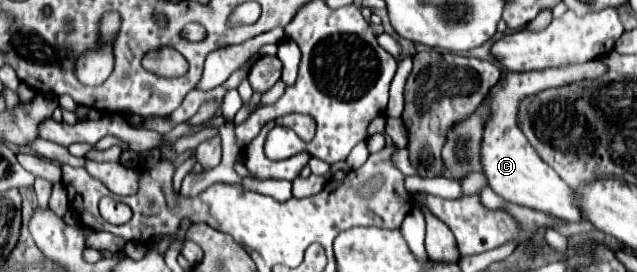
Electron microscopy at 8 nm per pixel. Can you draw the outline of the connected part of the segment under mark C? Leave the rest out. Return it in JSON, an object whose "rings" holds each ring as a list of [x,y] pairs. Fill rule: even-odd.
{"rings":[[[596,59],[580,65],[568,65],[568,67],[550,67],[540,71],[522,71],[522,73],[504,73],[498,85],[488,93],[488,117],[484,121],[484,133],[480,143],[480,165],[482,173],[488,181],[488,187],[498,193],[502,199],[524,205],[536,211],[544,211],[552,217],[580,223],[582,213],[578,207],[578,199],[572,193],[572,189],[556,175],[552,167],[548,167],[538,153],[532,149],[524,133],[520,131],[516,123],[516,111],[520,107],[520,99],[540,93],[550,87],[562,87],[568,83],[576,83],[582,79],[596,79],[602,73],[606,73],[606,67]]]}

